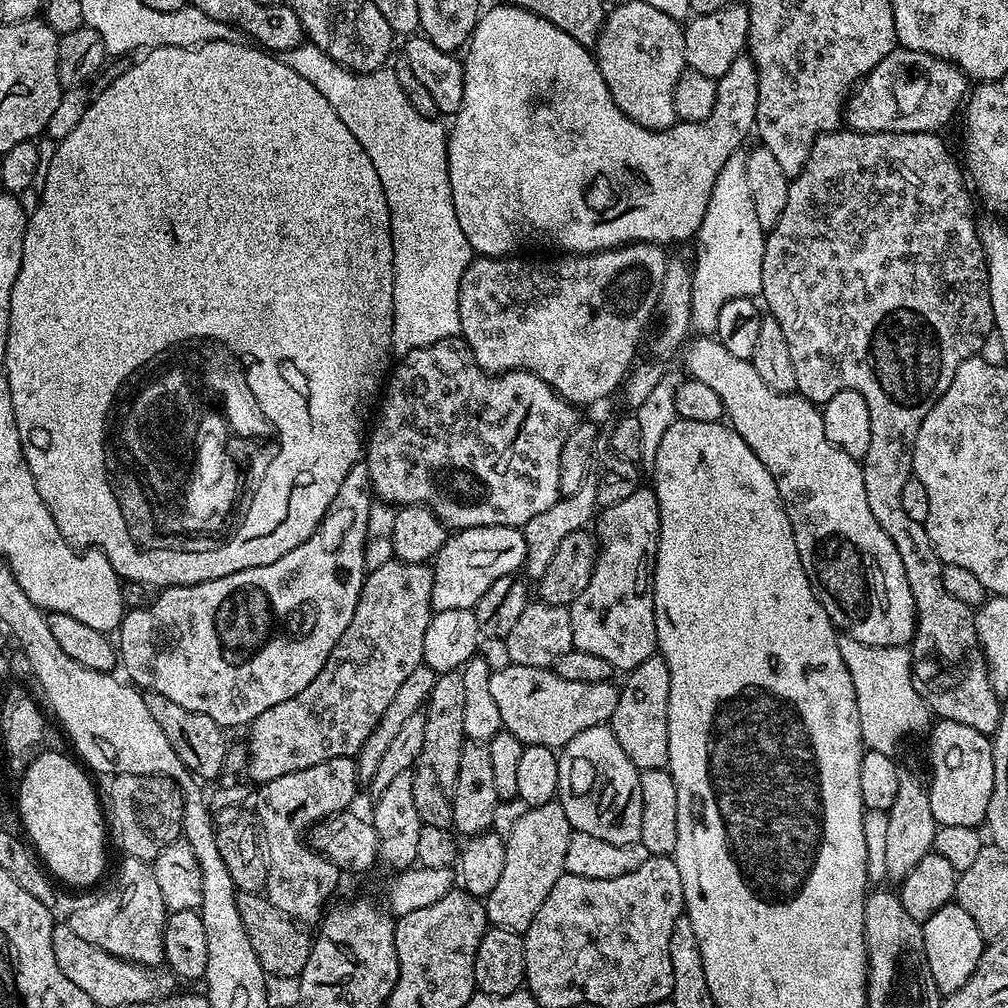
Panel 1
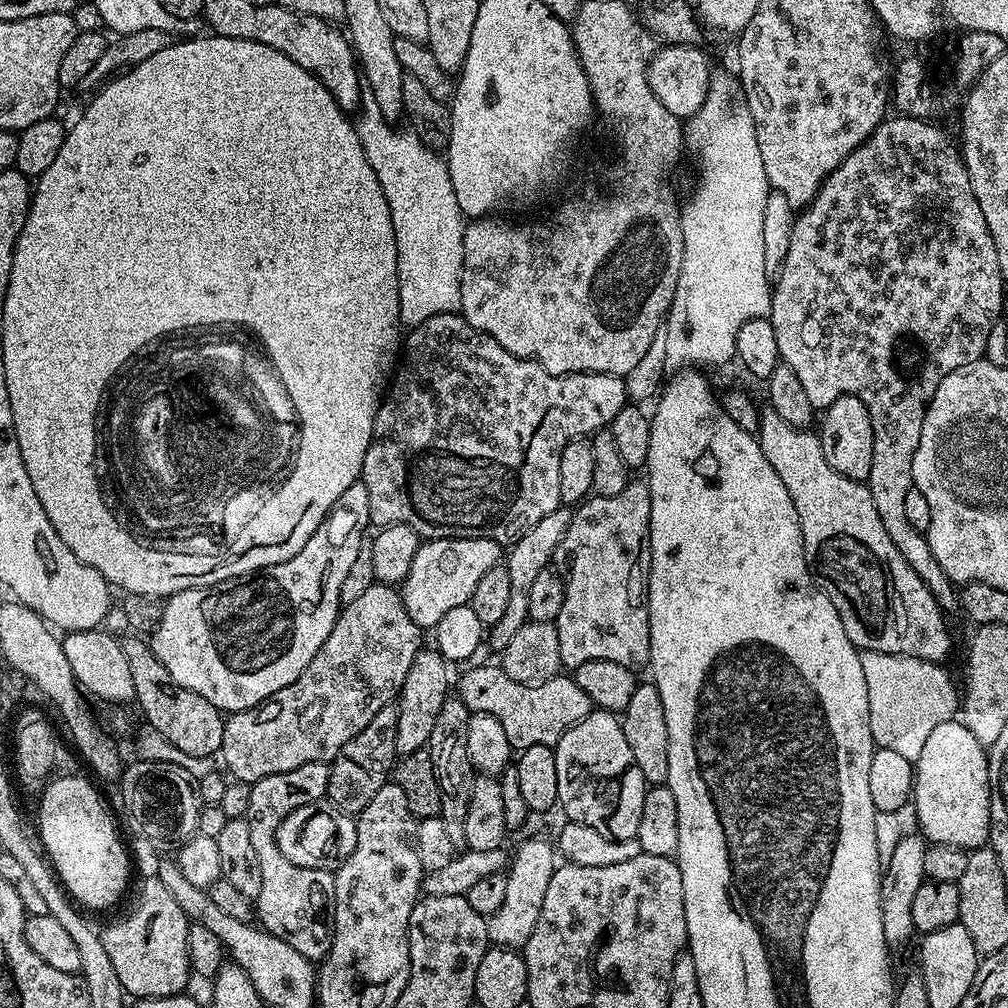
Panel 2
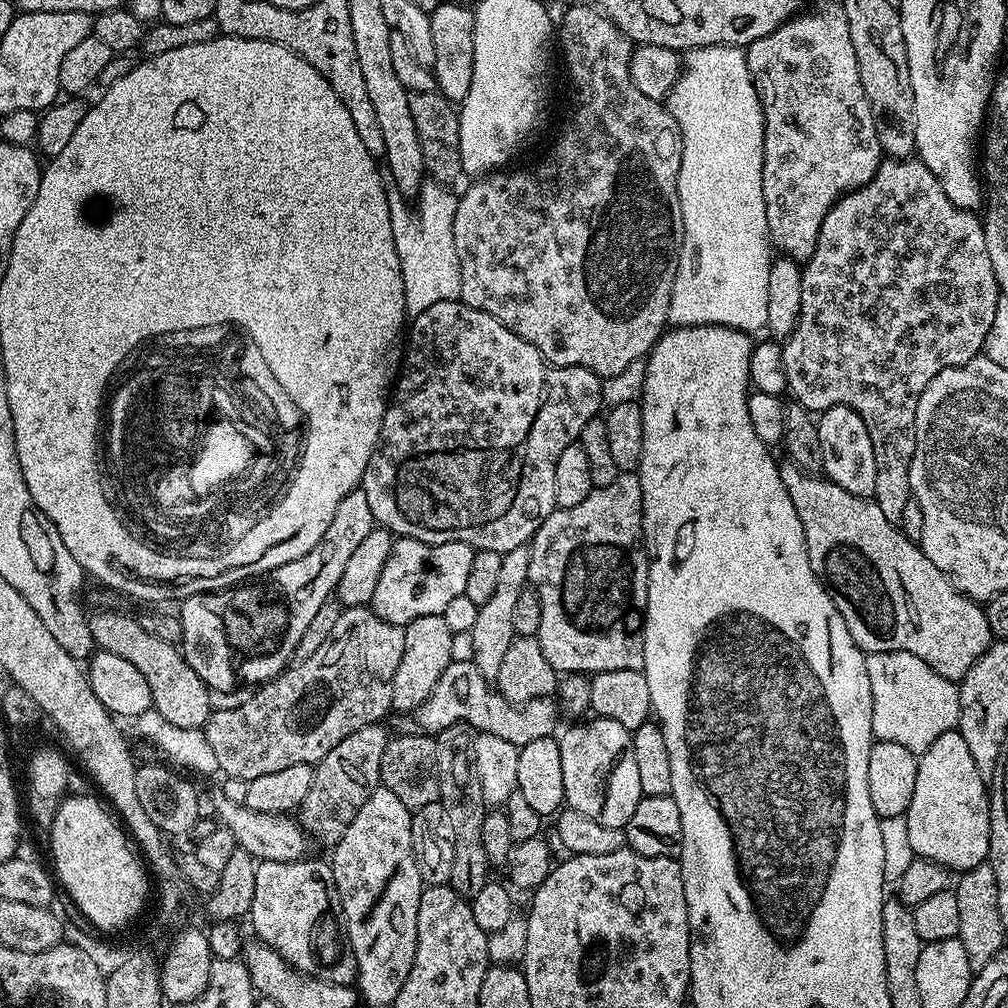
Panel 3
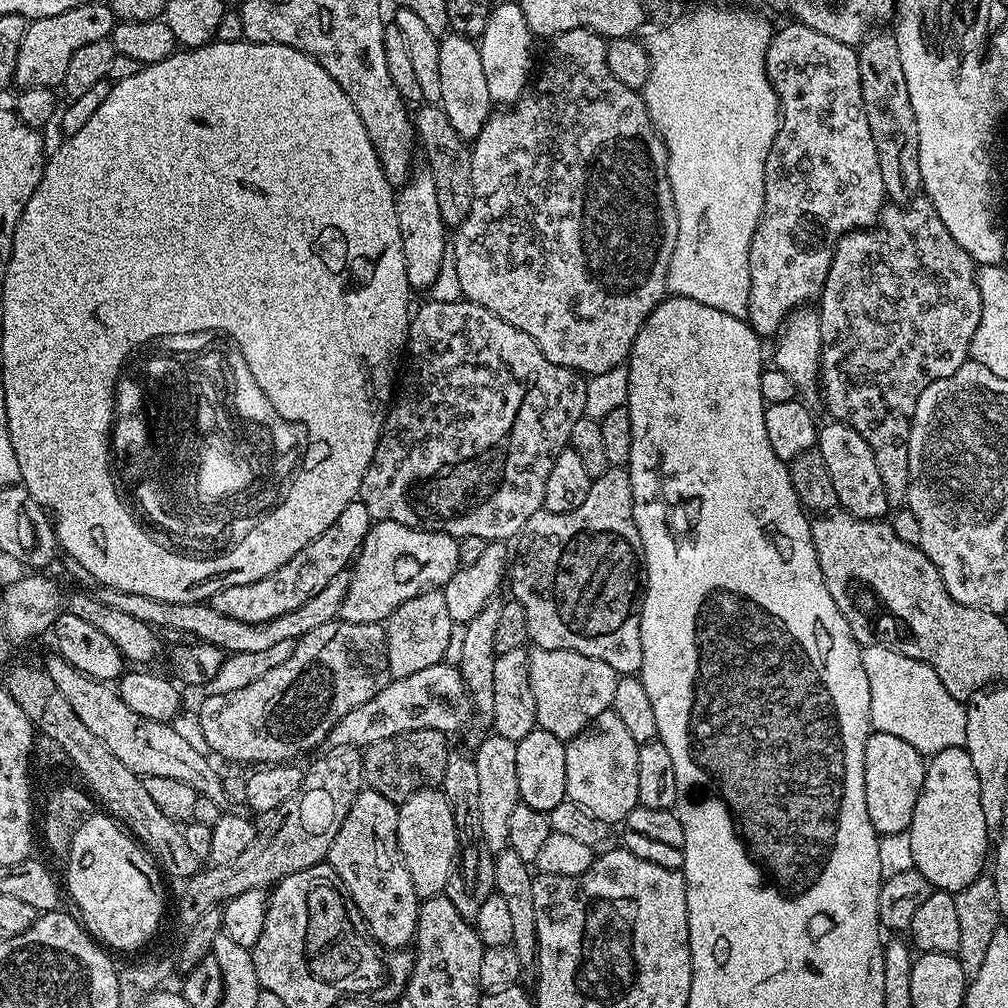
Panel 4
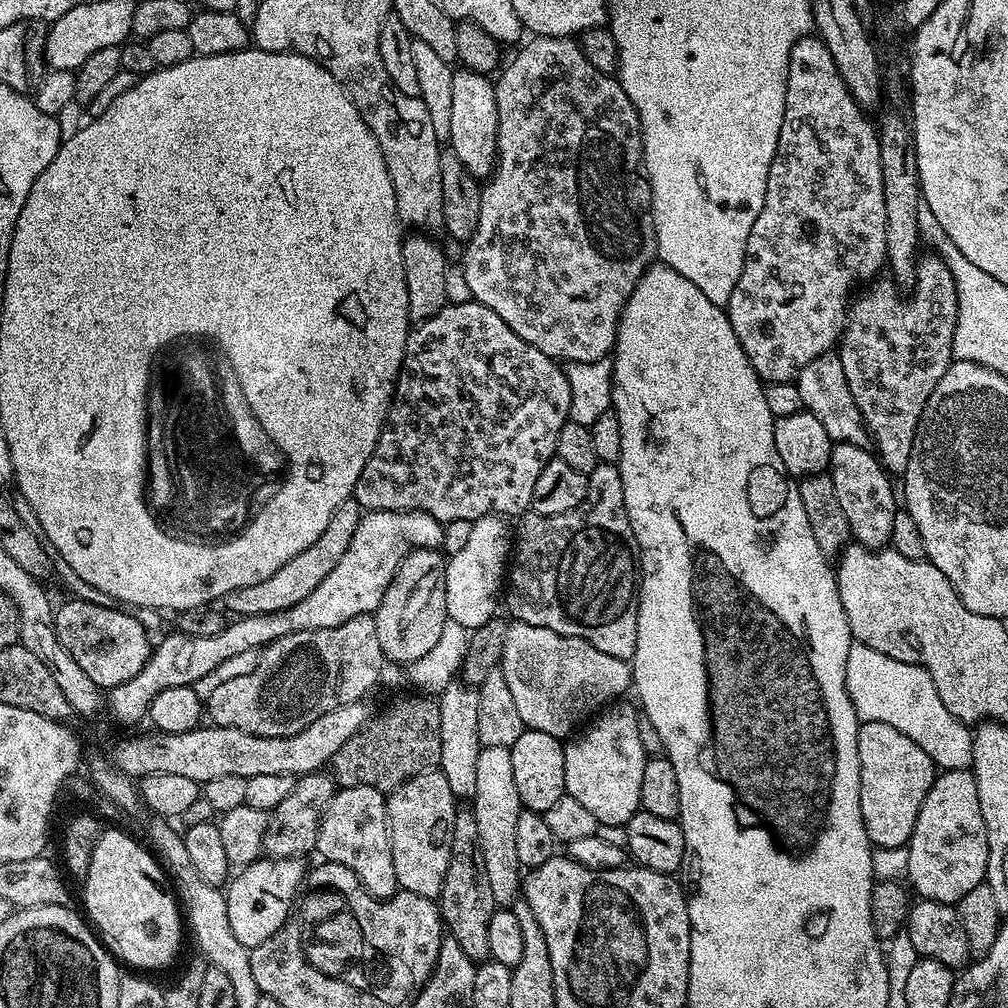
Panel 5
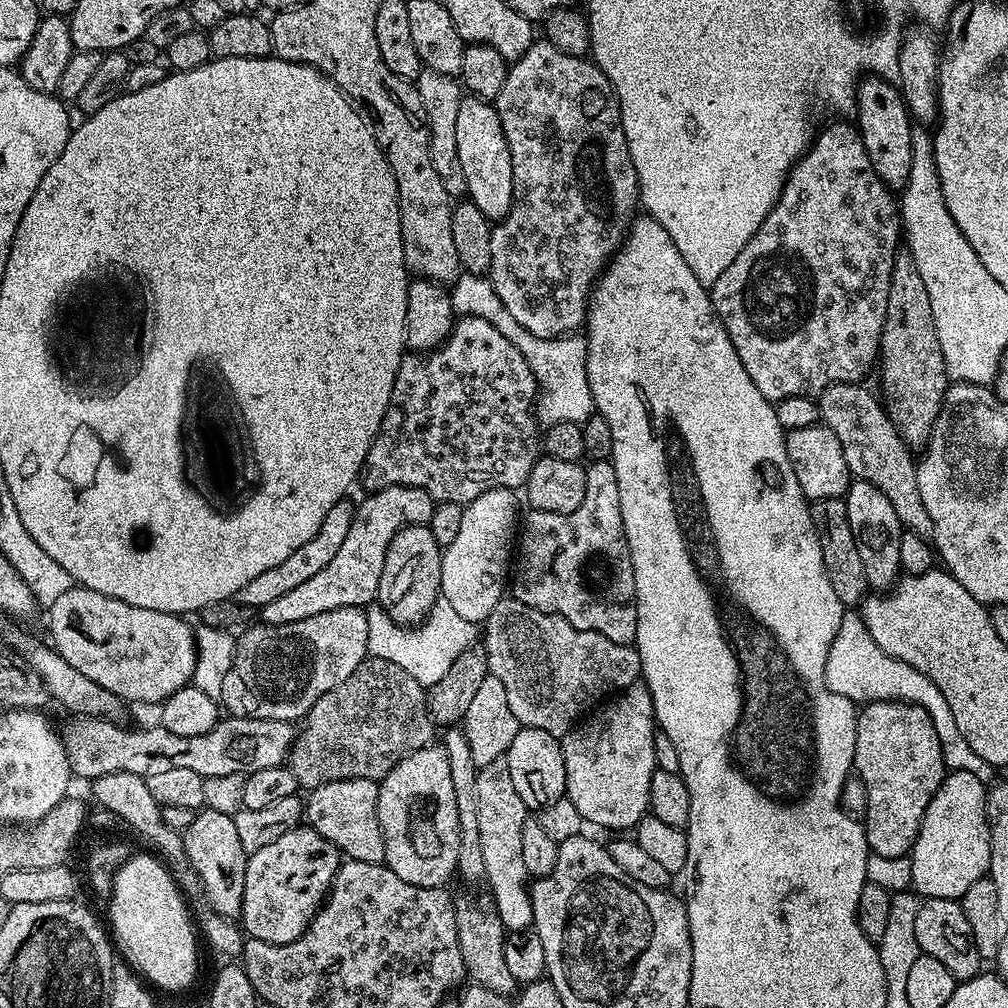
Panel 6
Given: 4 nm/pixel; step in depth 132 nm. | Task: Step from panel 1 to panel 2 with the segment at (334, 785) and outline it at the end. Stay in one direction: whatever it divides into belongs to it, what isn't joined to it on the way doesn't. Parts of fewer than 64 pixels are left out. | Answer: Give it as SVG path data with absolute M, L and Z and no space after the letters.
M310 762L306 766L298 766L298 770L286 770L286 774L270 774L252 785L250 790L250 806L246 817L250 826L250 843L254 846L254 855L258 858L258 870L262 870L262 890L258 890L258 898L254 902L254 916L259 927L265 932L282 938L282 942L290 942L298 954L302 954L307 960L313 962L323 961L324 951L324 924L322 924L322 906L330 898L330 892L336 892L336 877L327 868L307 868L306 866L294 866L294 862L286 859L286 854L276 848L276 831L286 818L298 806L316 804L325 799L328 794L330 774L329 765L325 762Z

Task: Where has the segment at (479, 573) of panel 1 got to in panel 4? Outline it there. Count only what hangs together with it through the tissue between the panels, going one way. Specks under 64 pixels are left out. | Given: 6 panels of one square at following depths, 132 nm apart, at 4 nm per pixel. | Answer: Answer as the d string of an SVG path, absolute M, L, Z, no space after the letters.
M378 520L366 534L350 571L350 590L340 607L339 619L346 622L384 624L410 598L429 590L440 590L462 567L460 542L445 532L402 526L402 522Z

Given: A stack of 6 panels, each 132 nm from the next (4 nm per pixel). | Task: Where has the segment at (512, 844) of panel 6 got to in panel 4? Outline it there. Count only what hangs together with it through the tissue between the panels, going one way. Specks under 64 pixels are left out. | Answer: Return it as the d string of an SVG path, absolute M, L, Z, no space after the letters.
M495 734L485 735L484 740L474 750L474 759L478 766L479 813L482 818L484 845L495 854L508 847L510 838L510 814L514 806L521 804L518 790L518 754L516 741Z

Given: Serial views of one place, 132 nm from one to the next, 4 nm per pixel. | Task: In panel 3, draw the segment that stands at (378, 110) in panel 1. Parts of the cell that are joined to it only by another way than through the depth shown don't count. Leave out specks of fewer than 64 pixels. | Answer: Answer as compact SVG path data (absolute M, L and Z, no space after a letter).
M426 182L414 203L416 208L411 208L409 201L399 192L392 190L388 193L390 206L390 226L394 230L394 246L398 250L398 258L402 266L402 282L404 283L404 310L409 317L422 314L422 310L430 310L434 302L460 299L462 274L458 262L458 250L454 250L454 214L456 213L457 193L451 187L435 182Z

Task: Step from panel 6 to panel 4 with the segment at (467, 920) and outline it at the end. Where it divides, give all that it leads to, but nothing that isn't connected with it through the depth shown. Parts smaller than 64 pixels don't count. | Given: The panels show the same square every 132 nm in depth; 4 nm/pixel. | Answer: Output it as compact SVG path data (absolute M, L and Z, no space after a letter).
M449 751L446 774L438 787L444 793L446 802L450 802L457 842L456 862L448 879L446 894L450 902L458 906L458 914L462 914L462 918L475 921L482 902L486 902L486 898L494 895L496 883L494 882L494 856L484 845L482 818L478 811L478 766L475 759L467 751L464 752Z

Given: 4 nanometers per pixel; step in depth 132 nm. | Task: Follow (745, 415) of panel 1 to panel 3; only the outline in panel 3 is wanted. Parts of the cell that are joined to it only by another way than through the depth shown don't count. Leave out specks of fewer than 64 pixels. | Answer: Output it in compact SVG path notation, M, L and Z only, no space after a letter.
M791 462L780 464L780 477L802 522L810 570L838 606L857 646L865 654L909 652L942 678L963 680L970 666L994 643L987 611L959 592L926 558L919 543L906 538L882 514L875 500L850 494L833 480L804 472Z

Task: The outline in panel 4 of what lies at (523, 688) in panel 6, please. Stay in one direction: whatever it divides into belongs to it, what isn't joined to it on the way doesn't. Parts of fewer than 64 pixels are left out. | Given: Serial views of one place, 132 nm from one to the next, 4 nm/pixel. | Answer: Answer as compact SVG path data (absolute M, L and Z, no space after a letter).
M533 647L528 652L528 673L536 703L536 723L559 740L567 742L576 737L594 718L598 718L598 714L609 711L614 702L618 674L598 658L574 650Z

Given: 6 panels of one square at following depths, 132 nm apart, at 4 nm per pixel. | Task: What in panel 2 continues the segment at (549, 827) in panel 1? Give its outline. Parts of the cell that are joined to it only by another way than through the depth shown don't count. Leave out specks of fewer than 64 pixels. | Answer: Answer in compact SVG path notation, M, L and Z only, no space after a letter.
M528 840L517 850L516 856L514 852L511 857L502 906L487 917L488 939L495 947L522 950L526 942L530 942L530 934L534 934L534 925L538 923L538 913L542 910L542 901L546 899L550 878L558 867L557 849L549 841L548 844L544 840Z

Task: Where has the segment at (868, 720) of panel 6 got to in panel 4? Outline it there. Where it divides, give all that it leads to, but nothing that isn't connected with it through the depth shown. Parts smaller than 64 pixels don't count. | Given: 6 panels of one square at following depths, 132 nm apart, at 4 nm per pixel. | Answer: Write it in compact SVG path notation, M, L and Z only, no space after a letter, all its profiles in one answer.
M873 731L866 742L866 754L864 755L864 781L866 782L866 814L870 814L870 822L874 830L880 836L886 834L898 834L907 832L914 818L914 806L918 806L918 794L922 790L924 781L925 757L920 755L910 742L902 742L894 734L882 734Z

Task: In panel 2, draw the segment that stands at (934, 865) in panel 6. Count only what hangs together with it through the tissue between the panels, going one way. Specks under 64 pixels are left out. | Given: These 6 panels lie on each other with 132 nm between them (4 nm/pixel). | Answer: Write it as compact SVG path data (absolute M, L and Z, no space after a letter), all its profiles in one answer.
M959 719L942 722L926 738L922 754L914 762L914 807L919 835L928 844L945 844L971 850L983 848L990 840L990 778L988 777L988 754L985 748L970 734Z

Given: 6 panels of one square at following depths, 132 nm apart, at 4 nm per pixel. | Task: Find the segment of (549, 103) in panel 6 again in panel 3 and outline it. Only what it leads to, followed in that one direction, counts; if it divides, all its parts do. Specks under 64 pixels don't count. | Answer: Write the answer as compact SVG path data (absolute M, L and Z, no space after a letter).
M576 4L573 8L568 8L564 12L564 17L558 20L558 48L564 51L564 64L568 67L568 100L572 103L572 113L568 116L568 125L560 132L560 137L556 140L556 145L552 148L552 153L537 166L536 172L508 172L509 170L497 170L487 176L481 176L473 179L472 184L463 193L459 193L456 201L456 213L454 214L454 250L458 250L458 262L460 263L460 273L462 274L462 286L460 287L460 299L464 303L474 306L478 310L488 312L494 318L498 318L498 322L502 322L502 326L506 326L510 330L514 330L514 334L518 334L518 338L522 338L526 342L530 342L530 346L534 346L544 356L549 364L555 364L558 368L585 368L594 373L595 376L605 377L619 374L621 370L626 370L628 366L635 360L644 360L648 353L651 352L653 346L660 341L660 337L664 335L669 327L668 311L670 310L670 294L674 286L674 278L676 277L676 264L680 260L680 247L684 241L684 227L682 226L682 206L678 198L678 174L682 166L682 150L684 143L682 142L682 134L678 122L668 111L667 107L659 100L651 100L646 98L646 94L642 94L638 90L638 86L634 86L634 78L630 78L630 70L628 63L632 57L632 49L634 45L628 39L626 34L622 34L622 30L618 30L618 26L614 26L614 22L610 22L610 18L606 18L599 7L588 4Z

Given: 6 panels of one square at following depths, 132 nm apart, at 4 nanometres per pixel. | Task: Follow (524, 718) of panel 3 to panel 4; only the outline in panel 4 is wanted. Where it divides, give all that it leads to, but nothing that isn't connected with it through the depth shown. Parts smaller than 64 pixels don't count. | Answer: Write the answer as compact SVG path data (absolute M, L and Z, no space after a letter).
M439 663L426 666L426 670L418 670L418 674L410 674L406 678L389 679L388 685L370 702L364 702L346 718L342 718L330 730L327 743L333 748L365 749L374 742L382 742L386 738L401 736L414 730L438 730L445 734L453 734L471 721L474 713L472 699L468 696L468 688L462 682L459 667Z

